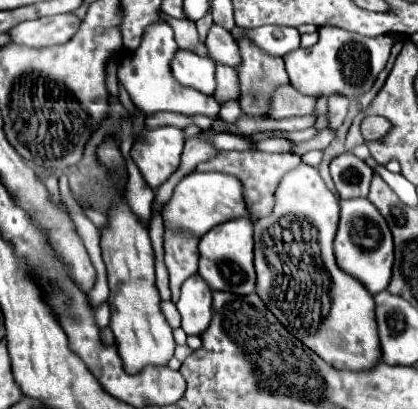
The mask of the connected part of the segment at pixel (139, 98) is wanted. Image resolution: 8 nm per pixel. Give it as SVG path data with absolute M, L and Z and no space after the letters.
M157 20L145 28L145 34L141 36L141 44L135 52L129 52L123 56L119 64L117 78L125 86L125 90L131 96L131 102L143 110L147 116L157 112L157 110L171 110L171 112L181 112L181 114L205 114L209 118L217 118L219 114L219 102L209 96L201 94L199 90L181 86L173 76L169 62L177 50L177 44L173 40L173 28L167 20Z

